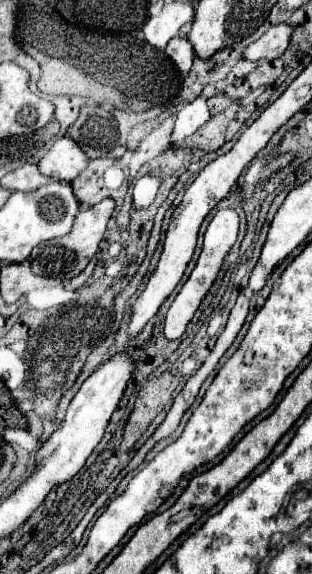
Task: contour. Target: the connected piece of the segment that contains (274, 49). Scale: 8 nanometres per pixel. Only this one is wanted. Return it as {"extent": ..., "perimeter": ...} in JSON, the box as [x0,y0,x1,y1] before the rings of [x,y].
{"extent":[243,25,291,61],"perimeter":[[[273,25],[263,37],[253,41],[245,47],[243,59],[247,61],[259,61],[259,59],[277,59],[283,55],[283,51],[289,45],[291,27],[289,25]]]}

